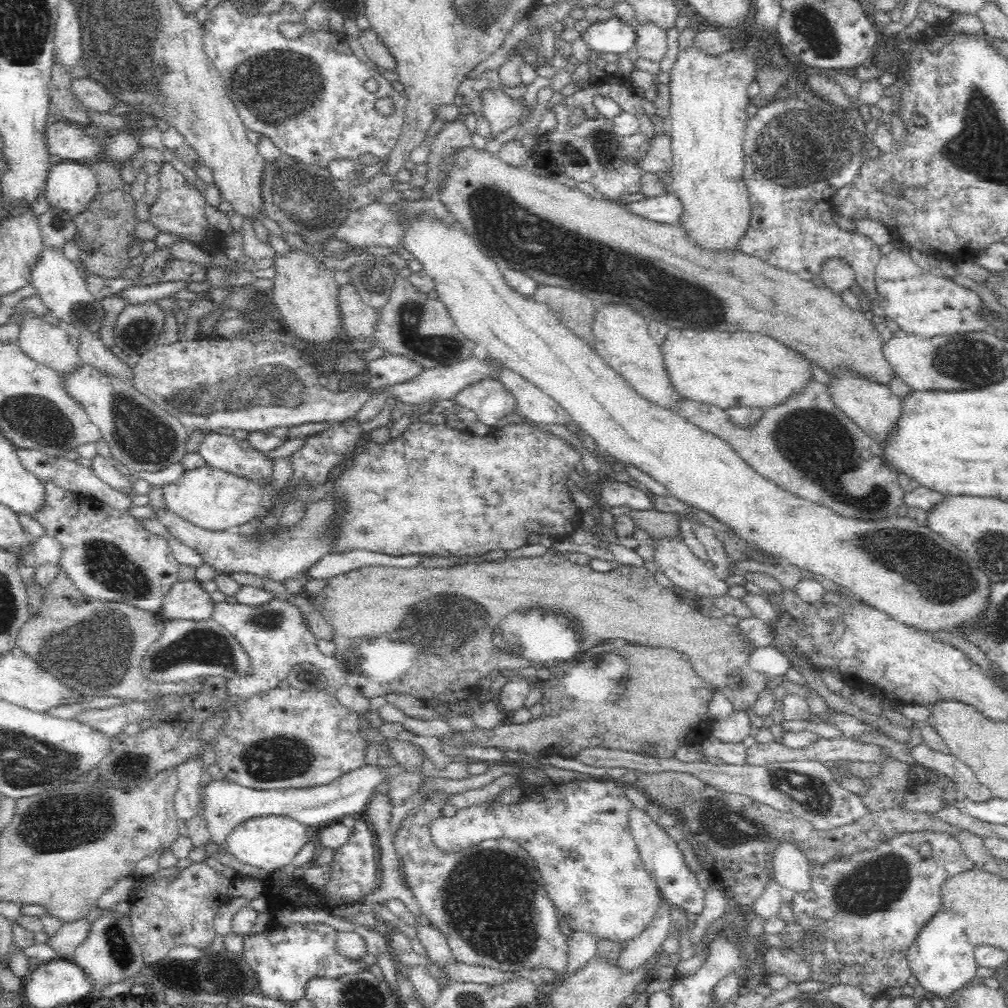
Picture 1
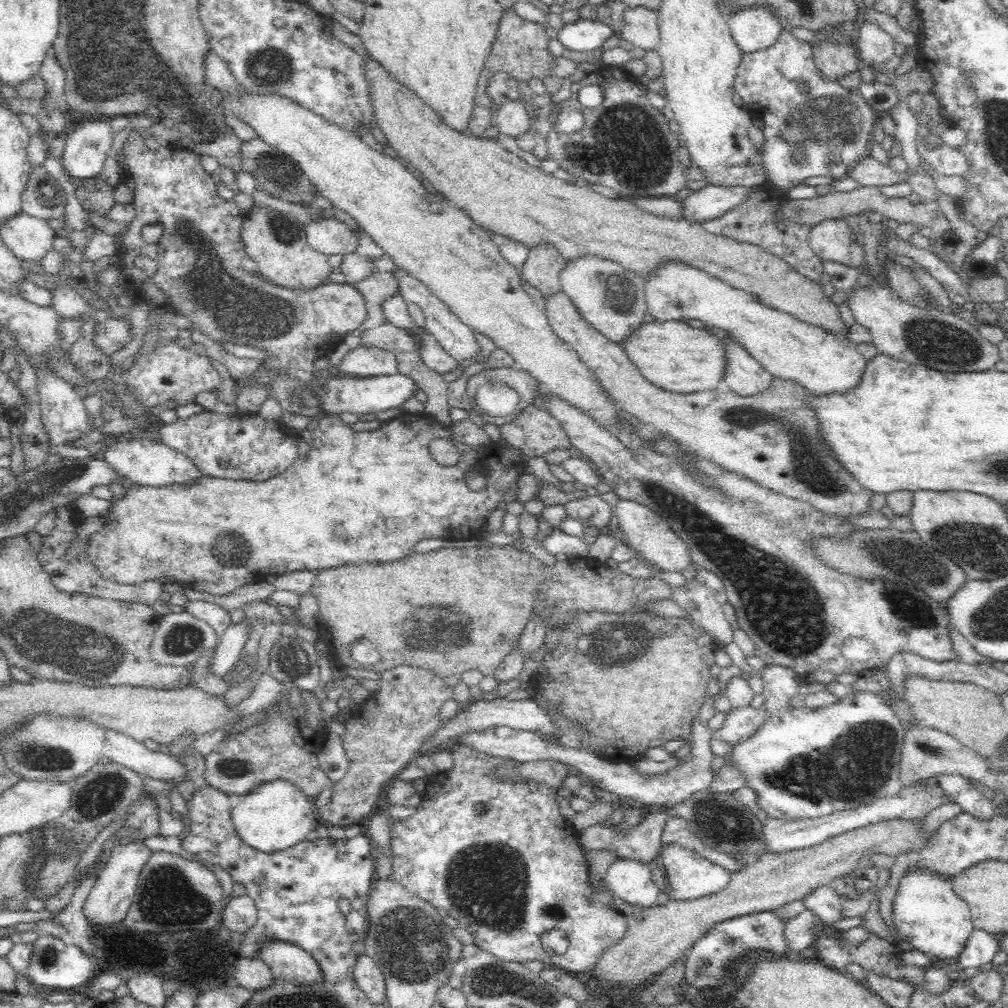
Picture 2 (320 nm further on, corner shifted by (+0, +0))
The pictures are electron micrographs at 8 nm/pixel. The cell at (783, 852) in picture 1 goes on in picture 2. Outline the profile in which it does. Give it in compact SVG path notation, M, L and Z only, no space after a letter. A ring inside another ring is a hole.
M829 885L817 886L803 898L803 901L805 908L812 911L812 914L820 920L821 925L841 919L842 900L839 894L832 890Z

